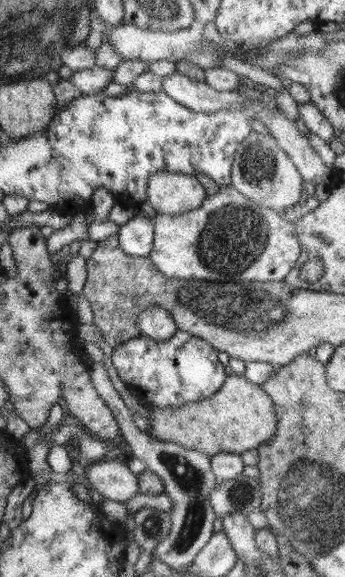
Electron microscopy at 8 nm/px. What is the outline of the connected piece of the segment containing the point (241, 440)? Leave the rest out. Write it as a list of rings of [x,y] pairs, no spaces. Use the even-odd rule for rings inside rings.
[[[233,373],[226,376],[223,385],[211,397],[167,409],[151,405],[147,410],[152,420],[151,434],[155,439],[211,457],[221,452],[240,454],[249,449],[257,450],[259,445],[269,441],[277,433],[278,419],[273,405],[269,394],[259,384]]]

